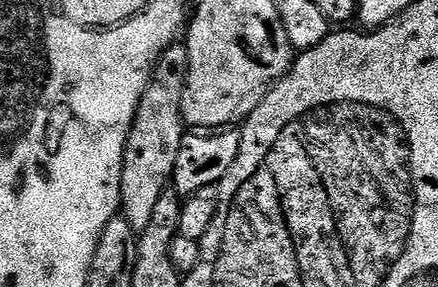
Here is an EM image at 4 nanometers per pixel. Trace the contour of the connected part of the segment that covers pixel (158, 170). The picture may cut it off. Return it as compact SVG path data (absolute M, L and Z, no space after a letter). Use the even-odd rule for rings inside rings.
M172 45L159 56L159 64L149 76L150 82L143 91L135 110L135 120L127 134L127 148L123 154L121 173L121 215L137 233L149 225L149 217L157 205L157 197L168 190L169 180L175 174L177 149L185 134L181 113L183 90L189 73L189 53L186 46Z

